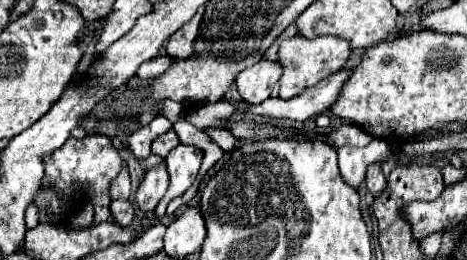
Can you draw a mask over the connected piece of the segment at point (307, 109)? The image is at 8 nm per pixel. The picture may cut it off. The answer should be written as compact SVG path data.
M342 69L334 75L330 75L328 79L324 79L322 83L318 83L316 87L312 87L310 91L306 89L304 93L284 101L284 99L266 99L260 105L254 105L246 111L254 113L254 115L264 115L264 117L288 117L294 121L306 121L308 117L320 115L320 113L328 113L330 103L338 99L340 95L340 87L348 81L348 75L352 75L354 69Z

